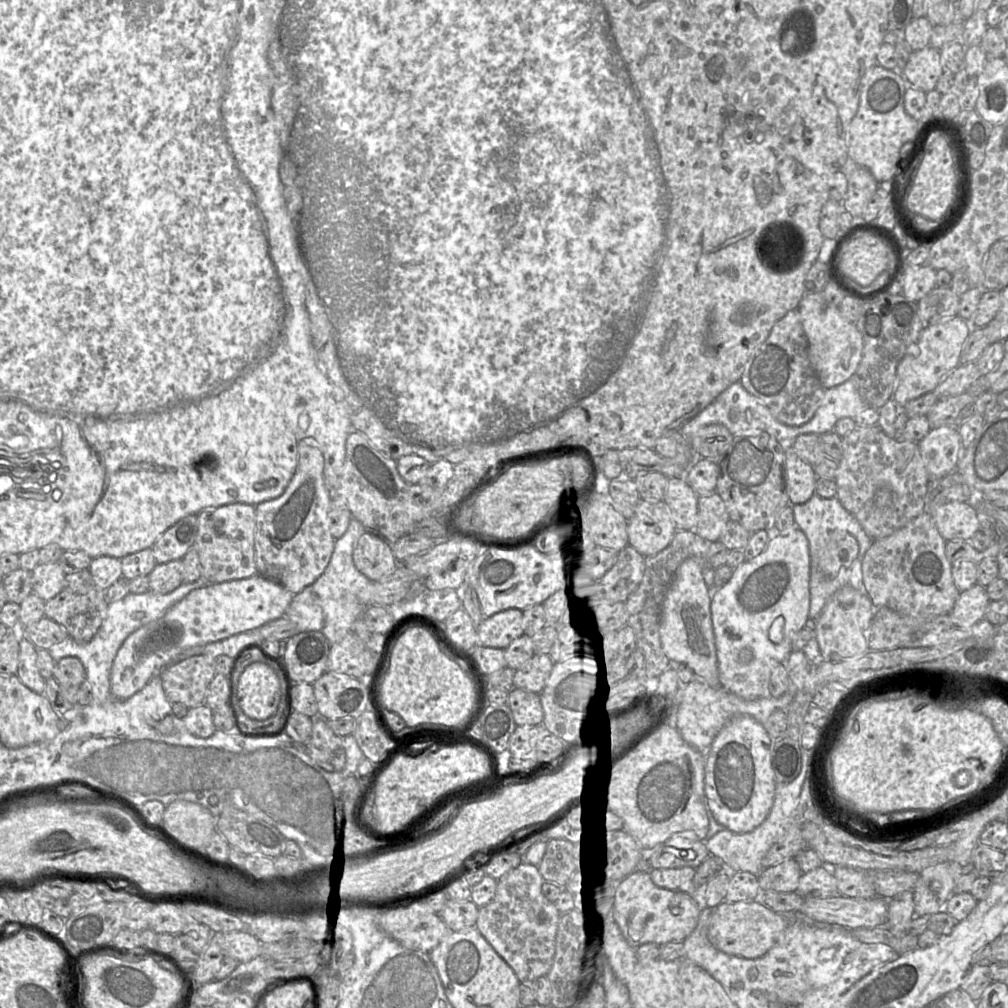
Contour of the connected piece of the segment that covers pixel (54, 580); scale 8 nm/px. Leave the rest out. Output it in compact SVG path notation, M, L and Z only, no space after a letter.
M58 562L39 563L32 571L32 592L46 602L65 588L65 577Z

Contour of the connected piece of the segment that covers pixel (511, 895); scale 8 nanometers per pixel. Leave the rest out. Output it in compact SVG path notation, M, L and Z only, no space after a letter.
M522 862L497 880L493 899L479 908L475 928L482 934L498 955L512 968L520 983L530 987L530 982L549 972L555 953L559 911L540 891L543 880L536 866Z

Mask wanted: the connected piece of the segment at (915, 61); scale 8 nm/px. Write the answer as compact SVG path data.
M929 45L911 53L901 74L909 86L928 92L936 89L943 71L939 50Z

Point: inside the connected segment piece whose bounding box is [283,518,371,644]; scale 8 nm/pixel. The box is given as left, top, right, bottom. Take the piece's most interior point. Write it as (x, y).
(330, 605)

